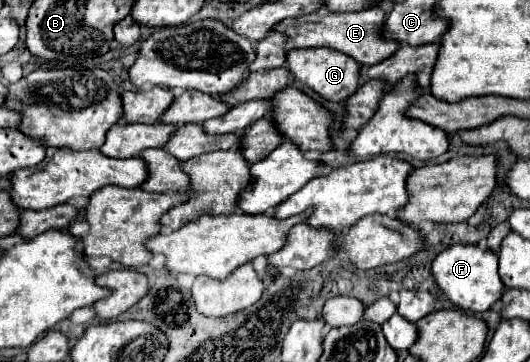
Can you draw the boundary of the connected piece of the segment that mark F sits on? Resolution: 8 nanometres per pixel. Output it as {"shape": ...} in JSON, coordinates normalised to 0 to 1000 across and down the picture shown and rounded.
{"shape":[[[862,671],[825,704],[813,749],[817,749],[817,765],[828,787],[828,798],[840,809],[840,820],[855,843],[862,843],[866,854],[885,859],[885,865],[911,865],[911,859],[926,854],[926,843],[934,831],[942,831],[953,804],[949,776],[942,771],[942,754],[938,754],[938,727],[942,727],[942,710],[934,693],[908,688],[904,677]]]}

